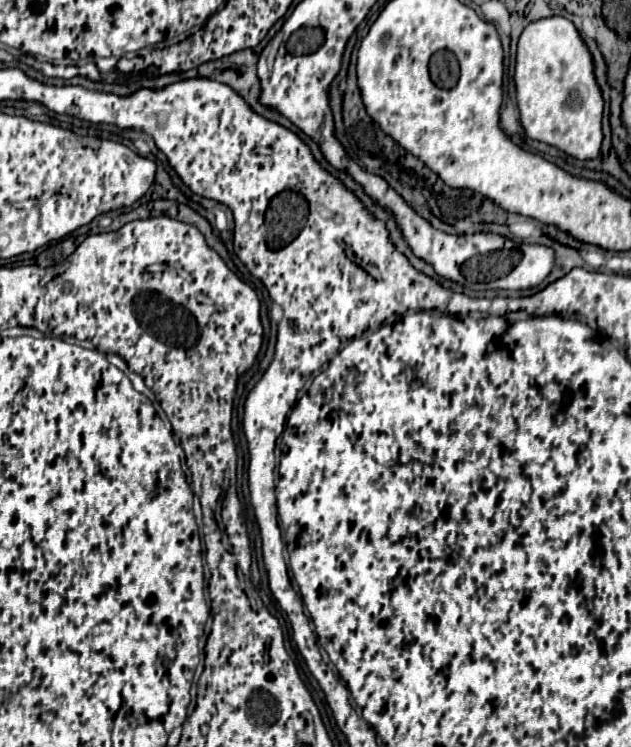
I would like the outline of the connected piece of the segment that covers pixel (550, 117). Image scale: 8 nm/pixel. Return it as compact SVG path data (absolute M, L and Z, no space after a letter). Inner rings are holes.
M555 15L523 29L517 43L515 91L521 125L529 139L553 145L581 161L599 155L603 97L593 75L591 53L569 19Z

